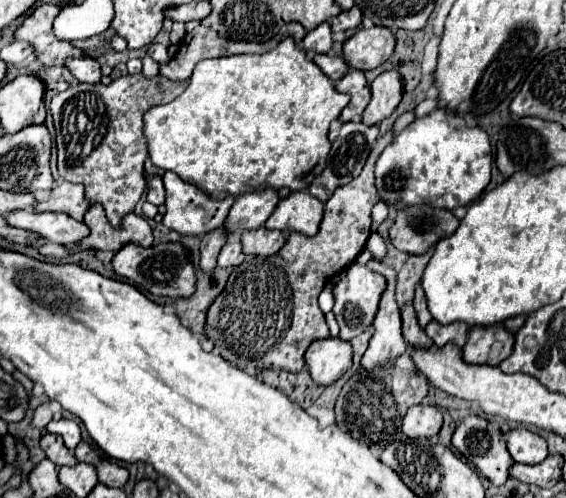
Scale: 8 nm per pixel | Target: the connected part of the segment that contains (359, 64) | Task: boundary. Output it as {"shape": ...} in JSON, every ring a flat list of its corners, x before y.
{"shape":[[386,27,358,29,344,41,342,57,348,69,368,71,382,65,394,51,394,35]]}

